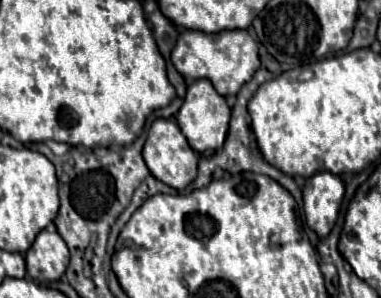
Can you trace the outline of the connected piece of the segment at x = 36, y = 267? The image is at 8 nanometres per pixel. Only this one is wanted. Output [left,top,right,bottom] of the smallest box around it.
[25,230,69,280]

